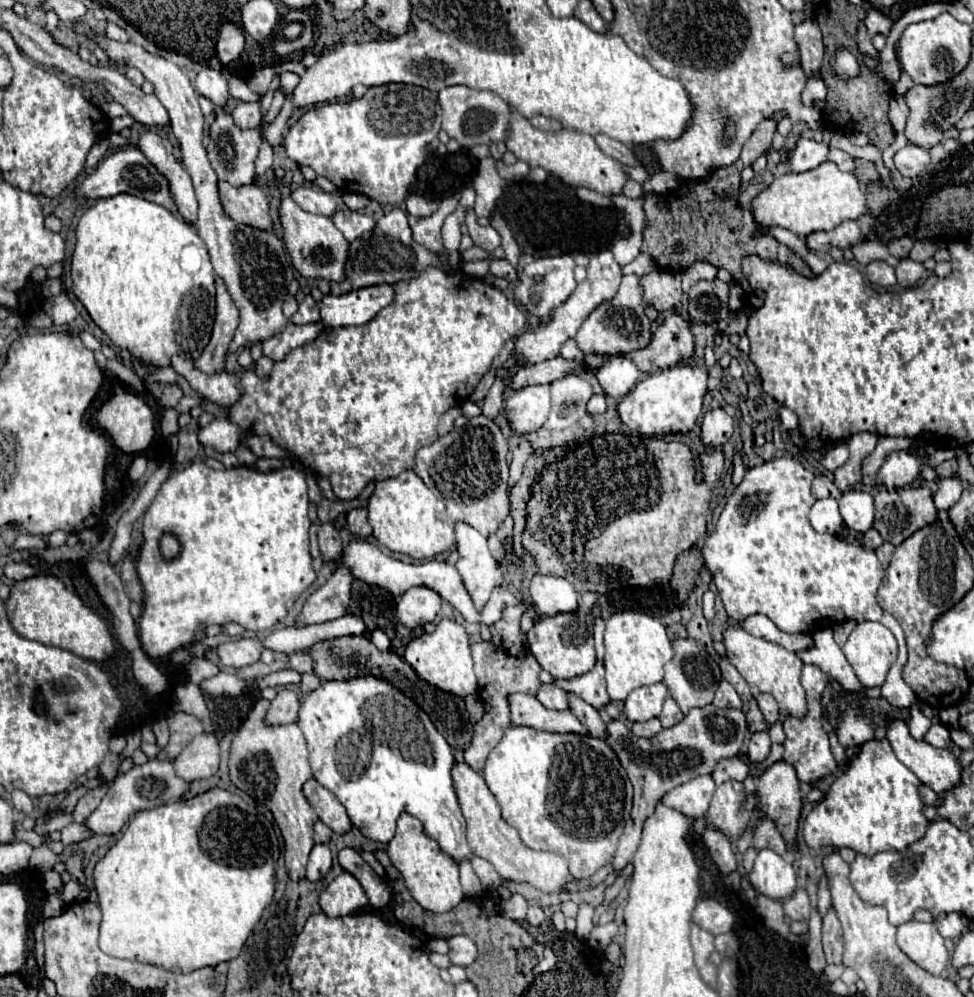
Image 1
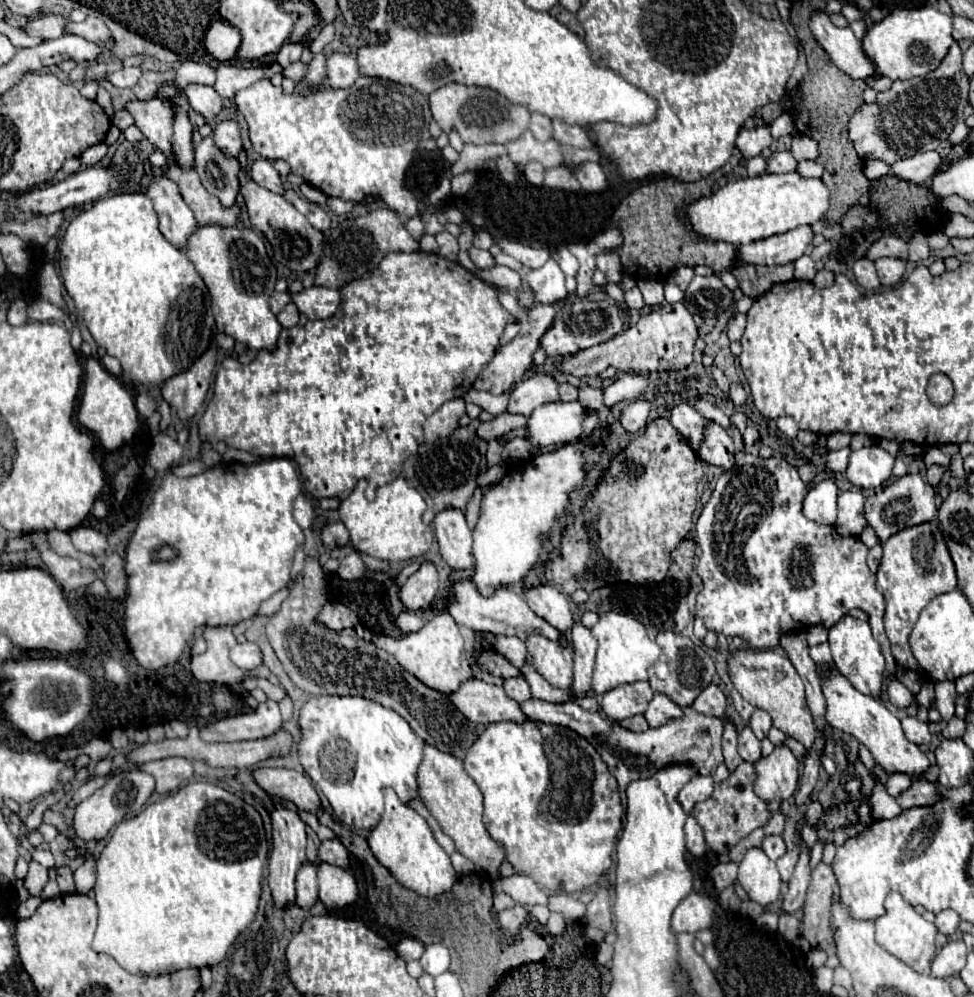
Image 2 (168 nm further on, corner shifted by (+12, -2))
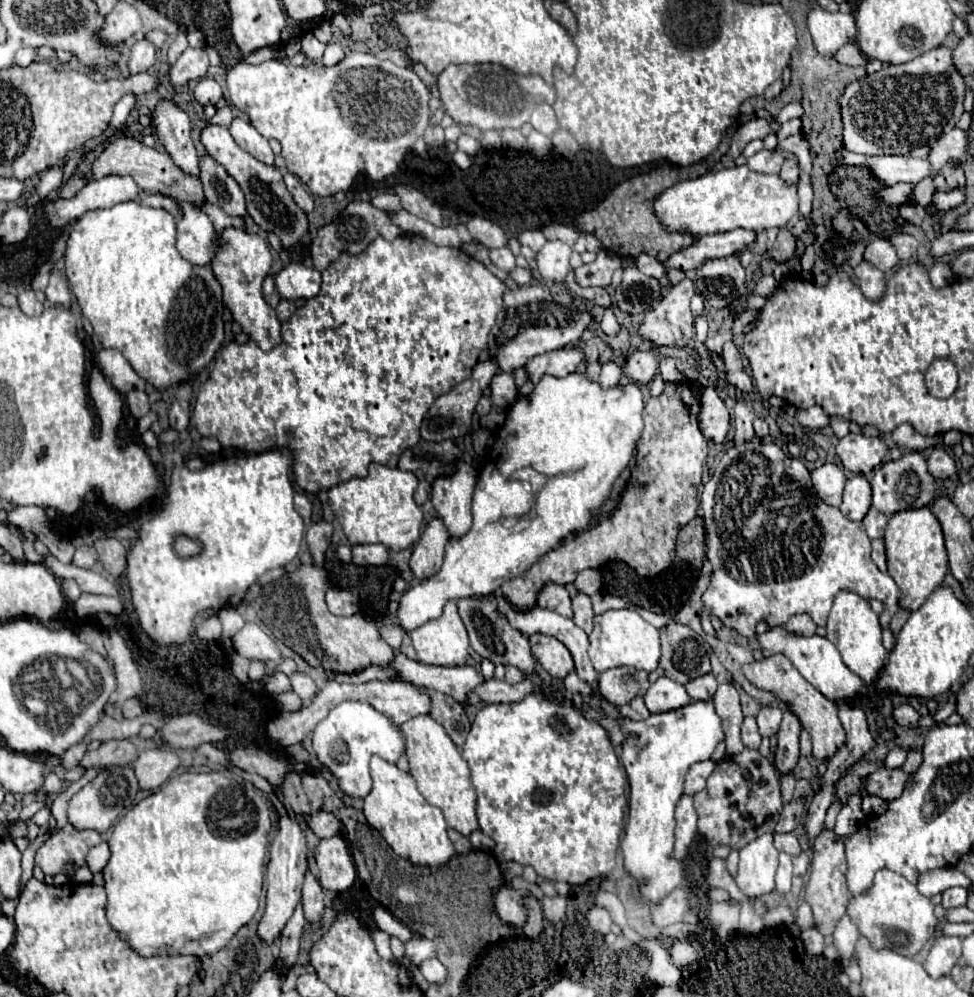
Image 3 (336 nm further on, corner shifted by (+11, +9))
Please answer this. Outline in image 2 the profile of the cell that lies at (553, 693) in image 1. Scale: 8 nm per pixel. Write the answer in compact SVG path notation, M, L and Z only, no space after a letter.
M510 677L510 679L506 679L504 691L506 691L506 695L510 695L512 699L516 699L518 703L524 703L524 701L532 699L530 685L528 685L522 677Z

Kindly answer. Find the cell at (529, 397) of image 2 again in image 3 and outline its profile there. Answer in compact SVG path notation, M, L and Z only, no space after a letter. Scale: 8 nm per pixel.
M569 346L569 348L557 348L545 354L535 356L527 362L527 374L533 382L539 382L543 374L551 376L567 376L577 370L577 366L583 360L583 350Z

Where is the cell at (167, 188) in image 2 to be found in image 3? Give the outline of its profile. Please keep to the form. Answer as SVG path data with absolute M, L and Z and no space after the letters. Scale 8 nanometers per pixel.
M181 204L181 208L183 216L177 220L177 250L187 262L209 266L217 252L213 224L193 204Z

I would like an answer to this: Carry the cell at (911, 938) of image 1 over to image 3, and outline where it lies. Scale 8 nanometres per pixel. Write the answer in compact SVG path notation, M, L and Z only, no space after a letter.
M887 868L879 870L873 878L873 884L863 894L849 898L847 916L855 922L861 936L865 936L875 950L889 948L901 956L907 956L917 960L919 964L925 964L930 950L925 947L925 944L931 940L935 932L937 918L933 914L931 900L919 894L915 884L911 884L901 874L891 872Z

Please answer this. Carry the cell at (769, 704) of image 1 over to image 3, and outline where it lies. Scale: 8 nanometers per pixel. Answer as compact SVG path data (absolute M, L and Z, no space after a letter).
M763 706L757 714L757 726L759 726L759 734L761 736L775 736L779 732L779 724L781 724L781 716L783 712L779 708L771 708L771 706Z

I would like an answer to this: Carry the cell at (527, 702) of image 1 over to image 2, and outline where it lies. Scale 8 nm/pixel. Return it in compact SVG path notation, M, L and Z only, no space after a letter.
M476 677L462 683L462 687L450 695L452 703L474 723L496 723L496 721L514 721L526 723L528 715L522 713L520 703L510 699L502 687L488 685Z

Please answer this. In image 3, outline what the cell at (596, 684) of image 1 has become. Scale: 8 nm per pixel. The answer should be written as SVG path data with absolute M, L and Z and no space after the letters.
M579 592L575 598L573 598L573 620L579 628L583 628L587 634L591 632L593 628L593 608L591 608L591 598L583 592Z

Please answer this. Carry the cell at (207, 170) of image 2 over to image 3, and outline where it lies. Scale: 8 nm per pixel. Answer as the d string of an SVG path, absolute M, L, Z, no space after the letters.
M211 156L201 158L201 176L203 192L209 204L215 204L223 208L229 216L241 216L247 218L247 206L245 206L245 196L239 188L239 184L225 172L221 164L215 164Z

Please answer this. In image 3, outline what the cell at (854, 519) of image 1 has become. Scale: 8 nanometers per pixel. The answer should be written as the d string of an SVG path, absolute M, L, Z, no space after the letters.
M853 476L845 484L843 492L843 504L839 506L843 516L849 520L863 520L867 510L871 508L871 486L863 476Z

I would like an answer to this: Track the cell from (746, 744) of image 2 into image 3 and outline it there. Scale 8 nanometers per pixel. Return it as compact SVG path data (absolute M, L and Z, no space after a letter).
M747 716L747 718L743 720L741 738L743 738L743 744L745 744L747 748L759 748L761 736L759 736L759 730L757 730L757 724L755 724L755 718L753 718L753 716Z

